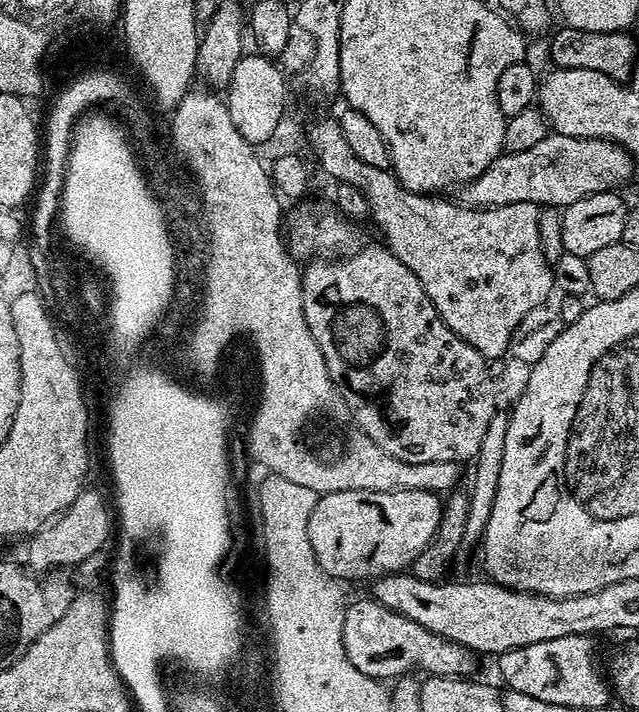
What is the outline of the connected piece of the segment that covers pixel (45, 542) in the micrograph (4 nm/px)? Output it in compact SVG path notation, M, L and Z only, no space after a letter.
M81 491L73 502L75 507L66 514L55 517L38 532L27 537L24 556L27 567L32 570L60 570L63 564L75 565L81 560L90 558L90 554L101 551L108 540L108 531L113 531L114 520L104 513L101 507L105 497L96 492Z

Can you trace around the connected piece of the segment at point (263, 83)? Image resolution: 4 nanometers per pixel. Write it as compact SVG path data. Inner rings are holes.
M255 55L241 56L238 66L234 66L234 78L226 89L226 103L230 118L234 118L234 126L238 126L238 134L242 134L242 138L254 146L264 146L286 113L284 76L272 65L275 63L269 57Z

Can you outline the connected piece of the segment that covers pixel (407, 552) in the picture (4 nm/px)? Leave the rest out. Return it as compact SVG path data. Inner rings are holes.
M351 488L350 490L342 490L341 492L326 492L317 499L314 510L310 514L310 522L308 523L310 546L314 546L316 561L322 566L322 570L326 570L332 576L335 576L337 580L341 582L347 582L347 580L365 580L365 582L371 582L375 580L376 577L388 576L391 572L403 573L405 569L411 565L414 557L416 557L434 538L434 534L440 525L441 511L441 497L437 495L437 493L426 491L425 488L407 488L406 490L394 490L393 492Z

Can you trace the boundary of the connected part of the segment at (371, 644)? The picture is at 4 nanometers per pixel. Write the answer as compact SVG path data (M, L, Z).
M365 598L356 600L347 605L344 610L344 625L342 626L342 642L346 646L346 658L362 674L381 682L392 682L397 678L411 673L412 667L421 668L428 676L455 676L457 678L468 678L473 675L476 668L477 657L472 649L465 648L464 645L448 640L444 636L434 634L426 626L382 606L376 600Z

